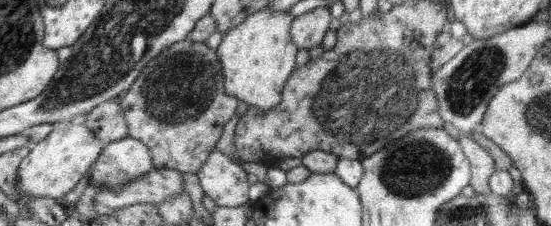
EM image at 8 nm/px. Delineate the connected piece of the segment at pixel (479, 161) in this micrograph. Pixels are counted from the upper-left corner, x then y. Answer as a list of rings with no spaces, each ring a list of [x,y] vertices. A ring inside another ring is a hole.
[[[463,134],[458,141],[461,151],[469,161],[471,178],[469,184],[477,194],[491,192],[489,177],[495,172],[495,163],[492,157],[474,139]]]

